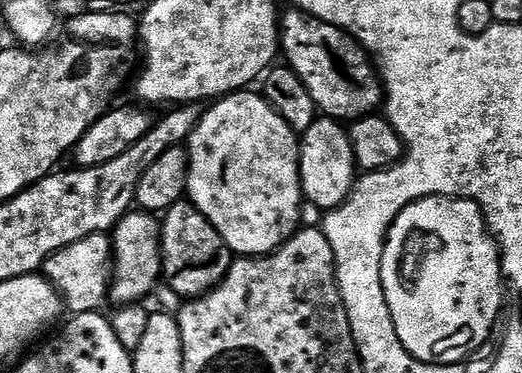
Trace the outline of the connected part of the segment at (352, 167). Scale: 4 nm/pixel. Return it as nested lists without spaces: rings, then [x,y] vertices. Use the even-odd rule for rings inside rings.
[[[319,116],[307,128],[307,132],[300,135],[301,143],[301,193],[304,201],[318,206],[321,212],[334,210],[342,206],[353,190],[353,184],[359,177],[357,161],[351,152],[348,129],[336,118]]]

